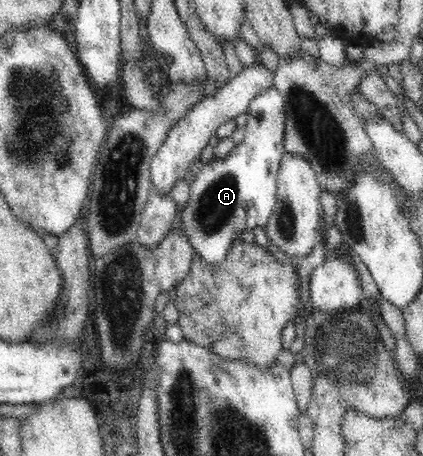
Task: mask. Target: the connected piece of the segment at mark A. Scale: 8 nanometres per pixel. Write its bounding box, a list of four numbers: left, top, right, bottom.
[182,85,286,262]

